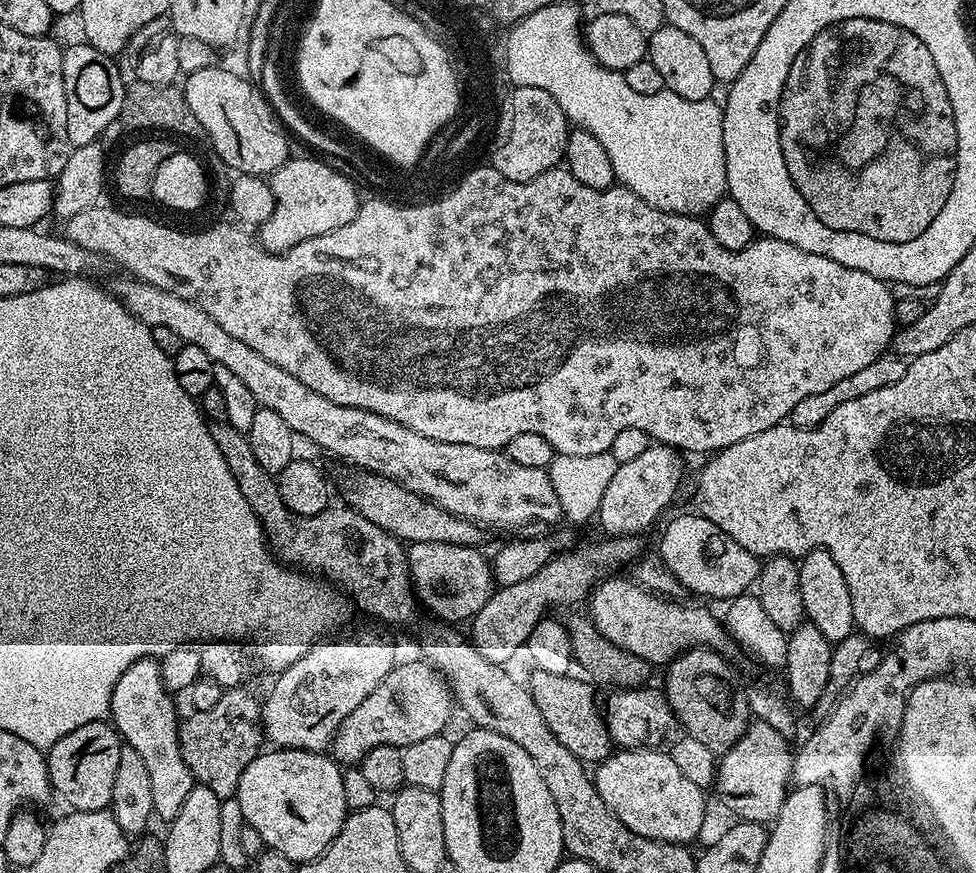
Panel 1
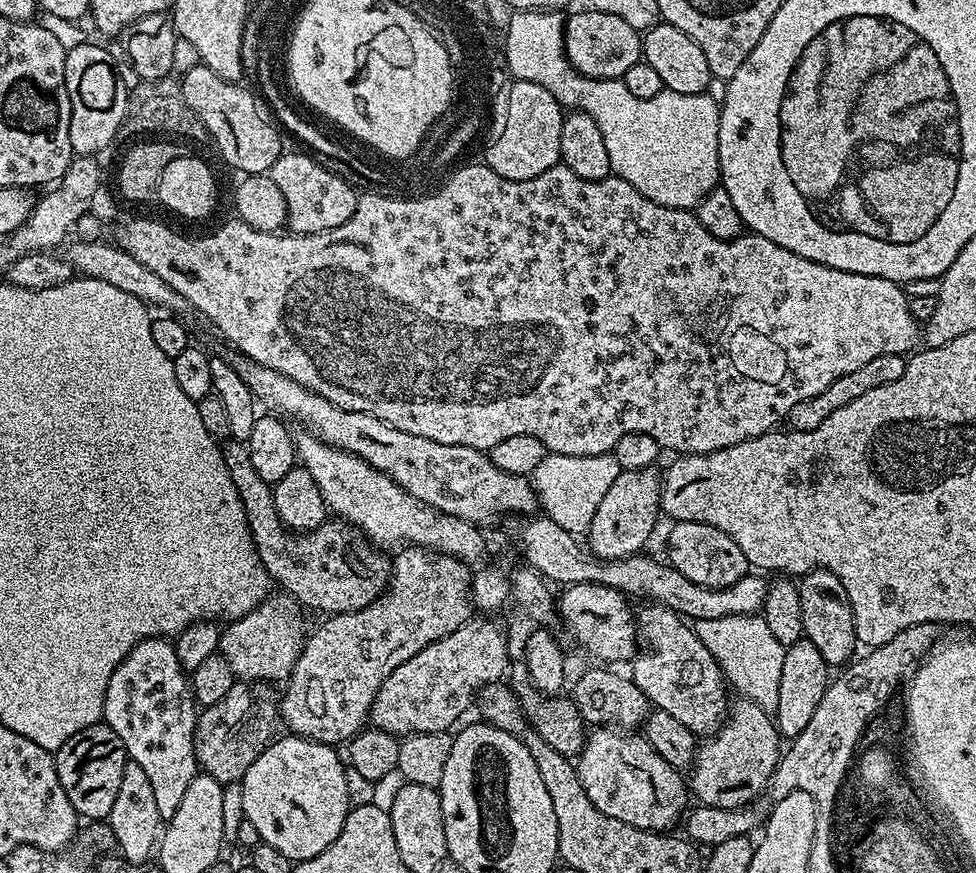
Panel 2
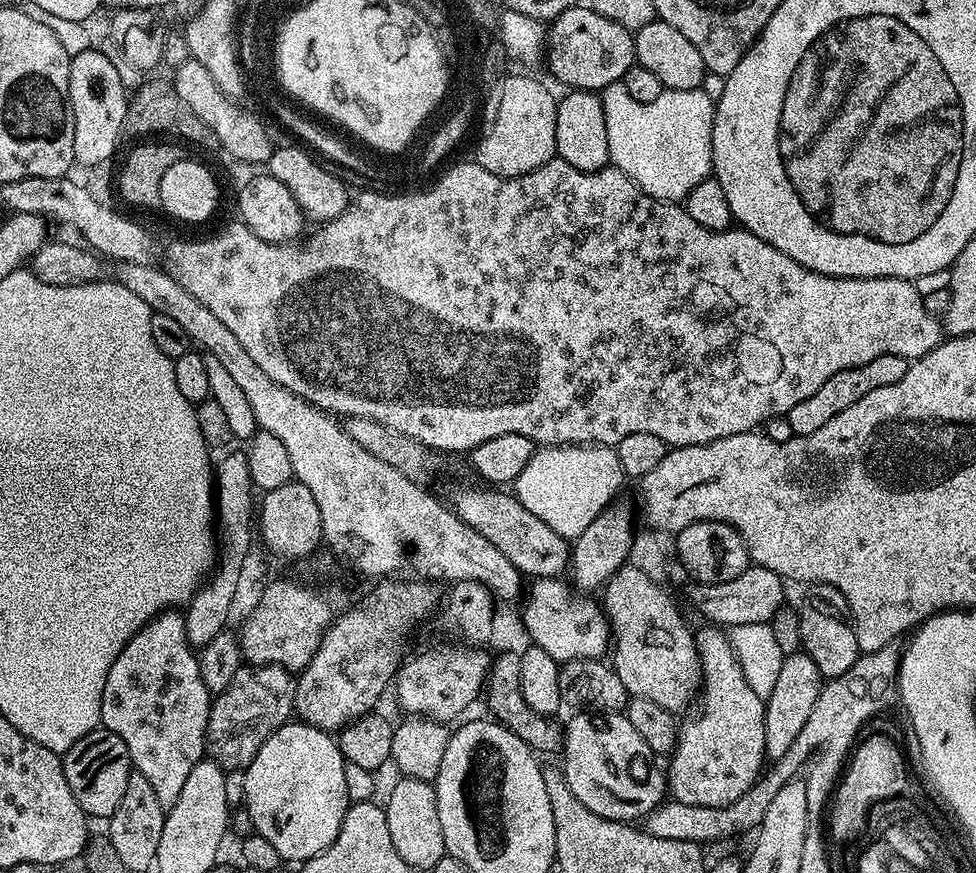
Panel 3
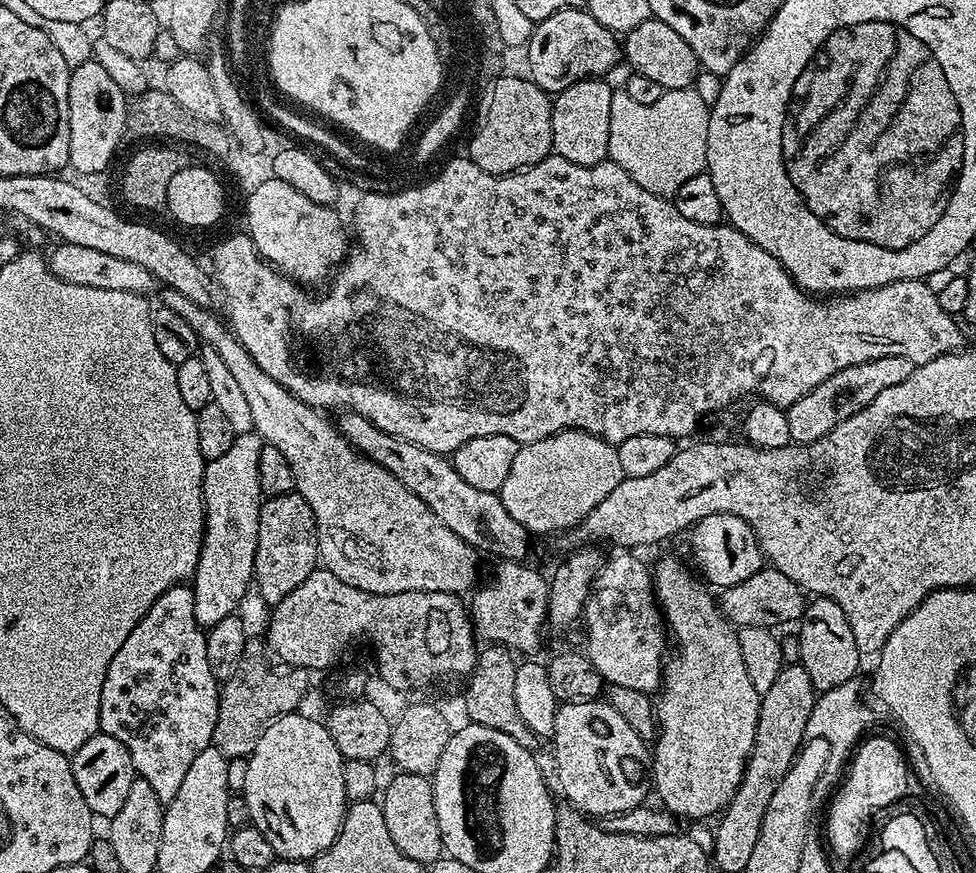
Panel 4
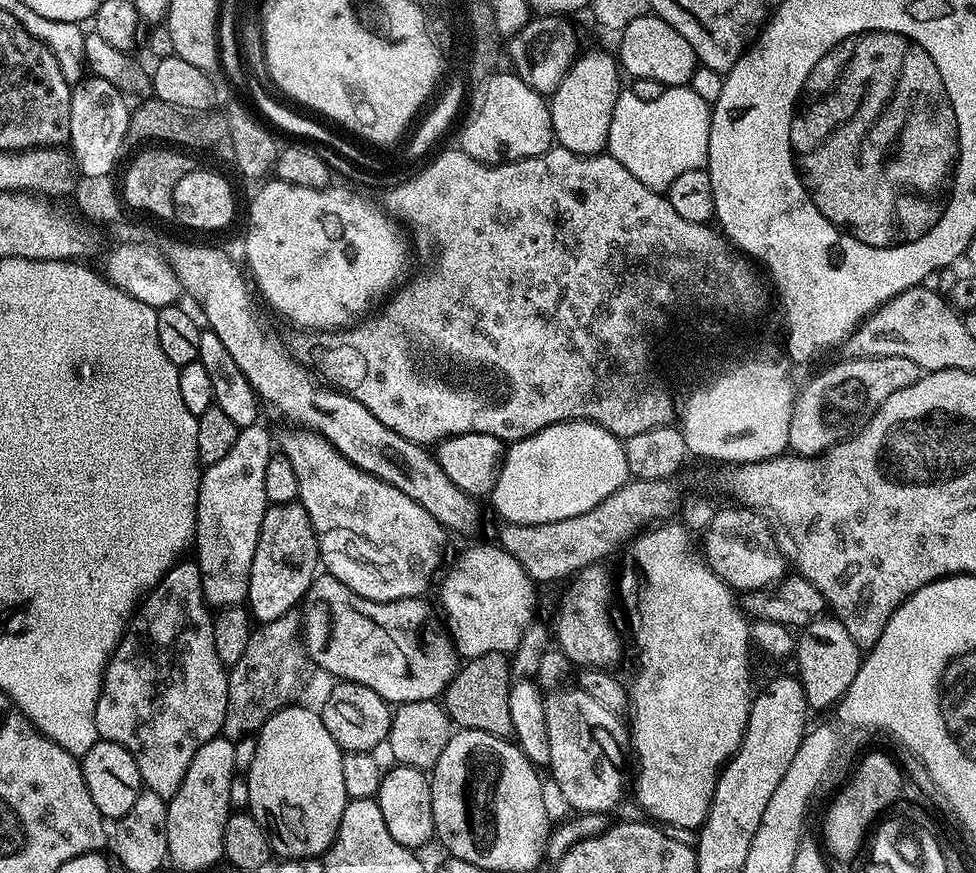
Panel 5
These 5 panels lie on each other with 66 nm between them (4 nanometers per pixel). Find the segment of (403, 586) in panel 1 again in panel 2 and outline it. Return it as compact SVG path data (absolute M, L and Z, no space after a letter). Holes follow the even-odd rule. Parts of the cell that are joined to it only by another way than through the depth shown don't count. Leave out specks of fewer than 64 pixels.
M229 439L227 443L228 445L225 443L222 448L224 465L230 474L230 482L234 482L234 490L238 490L238 498L244 507L248 529L256 547L256 557L259 558L260 565L268 571L269 581L276 583L277 580L284 587L281 589L288 596L301 605L304 603L308 608L317 608L318 611L324 612L320 614L362 610L366 606L370 606L370 602L377 600L388 586L392 575L392 560L384 557L387 555L379 547L369 546L367 543L358 545L355 552L352 549L351 534L353 535L353 533L340 522L332 522L336 524L325 522L308 532L299 534L285 528L283 522L280 521L278 510L274 506L272 485L262 482L262 477L255 472L254 466L250 466L250 454L247 447L241 441L234 439Z

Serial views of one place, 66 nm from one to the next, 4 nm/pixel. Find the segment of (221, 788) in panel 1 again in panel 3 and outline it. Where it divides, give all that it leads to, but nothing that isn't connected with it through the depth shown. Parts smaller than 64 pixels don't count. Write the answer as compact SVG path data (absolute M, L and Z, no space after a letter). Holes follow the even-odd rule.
M262 664L255 670L242 666L226 690L215 693L208 715L206 752L225 770L245 769L272 732L293 719L296 707L296 680L278 664Z

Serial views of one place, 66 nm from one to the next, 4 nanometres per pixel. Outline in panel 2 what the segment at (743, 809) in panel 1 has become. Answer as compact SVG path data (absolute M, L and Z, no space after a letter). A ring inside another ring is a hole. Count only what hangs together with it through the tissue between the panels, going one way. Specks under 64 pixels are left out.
M743 698L731 705L730 719L720 731L705 739L697 747L696 758L690 765L690 792L701 805L710 808L741 808L759 801L768 791L768 783L774 774L776 764L782 755L782 737L776 729L776 721L769 713L763 712L754 702Z

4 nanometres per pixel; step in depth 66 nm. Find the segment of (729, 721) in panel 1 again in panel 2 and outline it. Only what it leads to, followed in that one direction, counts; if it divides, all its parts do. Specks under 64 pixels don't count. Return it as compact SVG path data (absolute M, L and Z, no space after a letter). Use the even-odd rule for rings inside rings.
M648 602L641 612L637 611L634 616L637 633L649 644L650 647L645 652L637 651L631 661L632 671L630 677L637 684L638 689L645 692L649 705L653 709L670 714L673 718L678 718L686 730L696 733L697 737L708 738L720 731L722 725L730 716L730 699L724 693L726 681L724 672L720 669L716 659L710 654L710 650L704 644L703 639L695 636L686 623L685 617L680 616L674 610L670 610L661 604Z

